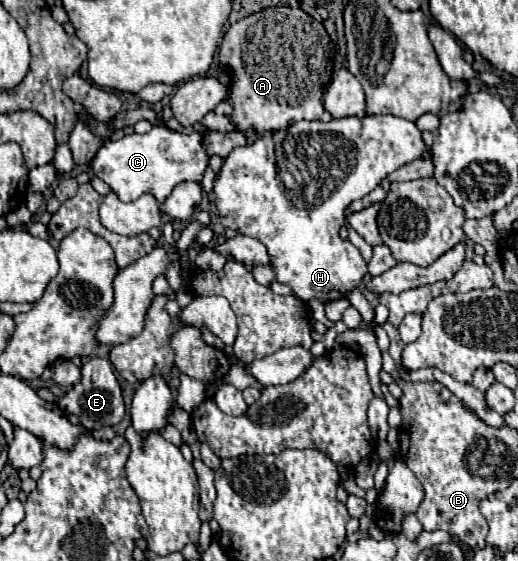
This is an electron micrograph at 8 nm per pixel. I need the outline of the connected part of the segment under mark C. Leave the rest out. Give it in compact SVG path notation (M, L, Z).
M155 125L145 135L131 133L117 141L105 141L91 167L93 173L119 195L121 201L135 201L143 193L151 193L161 205L171 195L175 185L183 181L201 183L203 173L209 167L209 155L201 131L179 133L169 127Z

